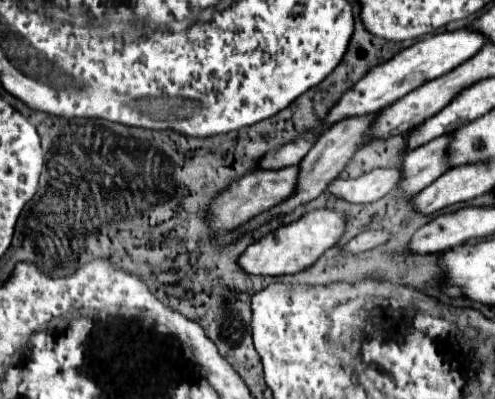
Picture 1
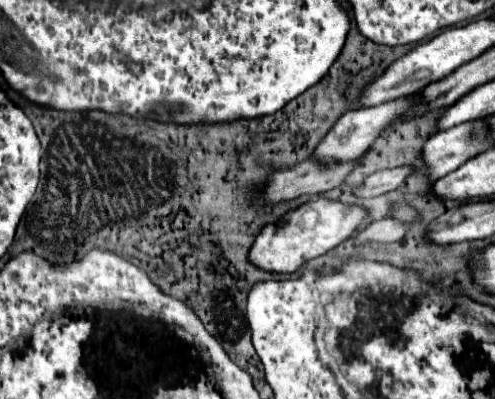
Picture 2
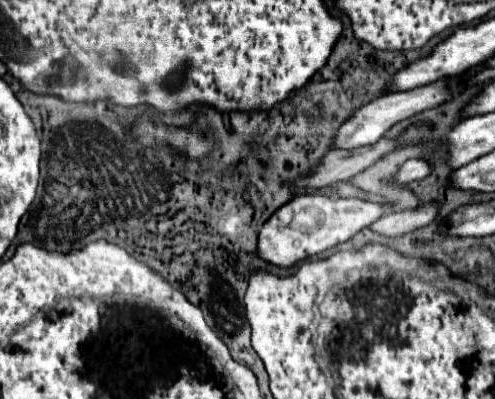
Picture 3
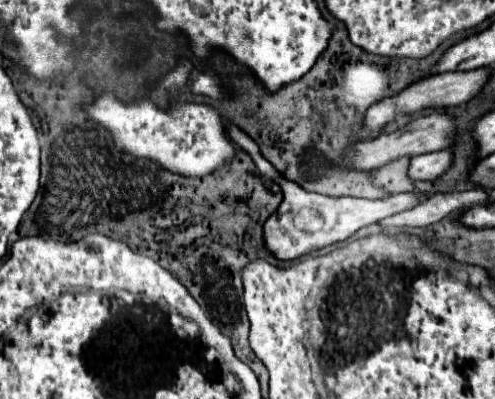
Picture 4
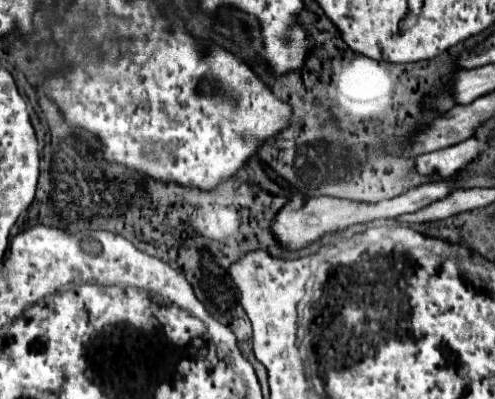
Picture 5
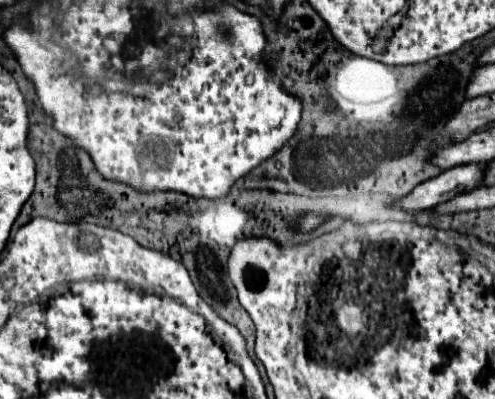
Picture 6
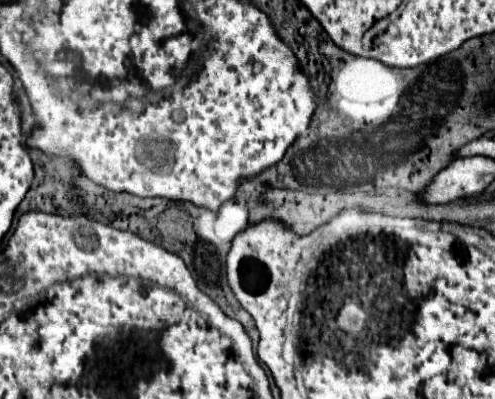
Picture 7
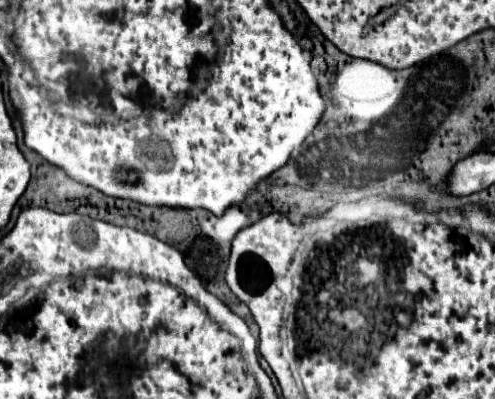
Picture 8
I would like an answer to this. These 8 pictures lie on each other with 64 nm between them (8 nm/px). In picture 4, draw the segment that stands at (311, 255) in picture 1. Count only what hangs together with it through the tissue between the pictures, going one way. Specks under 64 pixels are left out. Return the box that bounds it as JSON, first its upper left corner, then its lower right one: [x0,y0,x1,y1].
[252,154,420,260]

